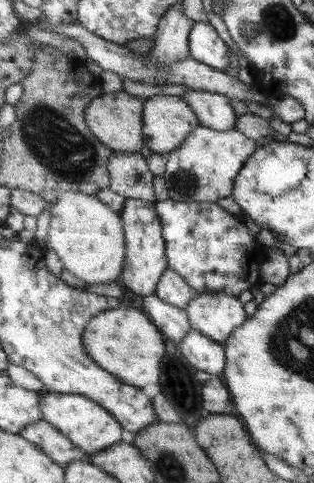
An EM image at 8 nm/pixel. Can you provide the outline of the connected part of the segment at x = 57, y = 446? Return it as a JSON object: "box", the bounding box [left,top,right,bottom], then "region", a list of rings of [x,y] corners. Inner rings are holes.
{"box":[19,419,91,467],"region":[[[40,419],[38,423],[30,423],[19,434],[39,446],[48,457],[59,462],[61,466],[66,467],[72,461],[91,461],[91,456],[84,453],[80,446],[44,419]]]}

